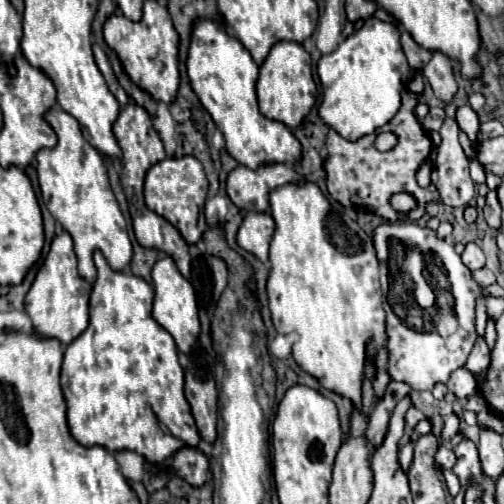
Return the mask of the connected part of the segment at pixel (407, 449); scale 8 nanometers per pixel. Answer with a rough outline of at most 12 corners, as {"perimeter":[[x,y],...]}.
{"perimeter":[[413,442],[399,450],[399,466],[409,472],[413,462]]}

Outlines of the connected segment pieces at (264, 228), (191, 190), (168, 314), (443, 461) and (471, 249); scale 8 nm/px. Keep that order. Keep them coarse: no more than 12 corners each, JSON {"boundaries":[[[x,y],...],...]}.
{"boundaries":[[[249,212],[237,244],[269,258],[275,224],[267,212]],[[165,158],[145,176],[145,204],[187,244],[209,182],[197,158]],[[171,258],[153,266],[153,318],[191,352],[201,332],[193,286]],[[439,446],[435,468],[451,468],[455,454],[451,448]],[[467,244],[463,264],[469,270],[485,266],[485,254],[477,244]]]}

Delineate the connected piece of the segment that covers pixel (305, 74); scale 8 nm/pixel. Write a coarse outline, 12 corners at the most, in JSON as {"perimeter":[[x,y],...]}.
{"perimeter":[[277,42],[259,68],[259,110],[289,128],[317,100],[311,56]]}

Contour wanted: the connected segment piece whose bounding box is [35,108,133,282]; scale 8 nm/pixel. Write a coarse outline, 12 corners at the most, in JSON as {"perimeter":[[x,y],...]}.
{"perimeter":[[49,108],[53,148],[35,156],[47,210],[75,242],[123,270],[133,248],[101,152],[79,122]]}

